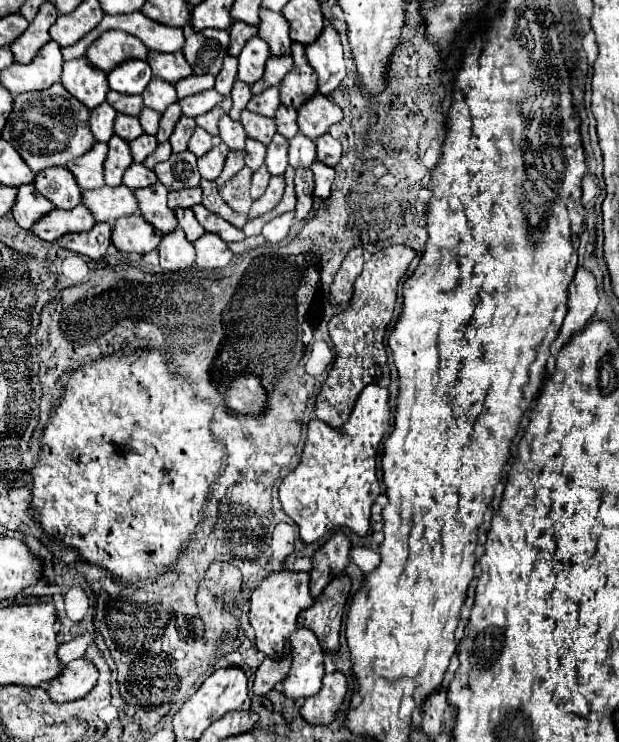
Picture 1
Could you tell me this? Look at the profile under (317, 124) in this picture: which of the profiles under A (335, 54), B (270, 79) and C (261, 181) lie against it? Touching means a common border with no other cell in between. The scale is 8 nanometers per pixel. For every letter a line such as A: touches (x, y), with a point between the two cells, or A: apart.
A: touches (323, 94)
B: apart
C: apart

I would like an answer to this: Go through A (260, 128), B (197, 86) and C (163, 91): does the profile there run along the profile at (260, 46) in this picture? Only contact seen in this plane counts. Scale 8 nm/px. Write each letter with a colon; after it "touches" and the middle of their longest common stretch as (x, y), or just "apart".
A: apart
B: apart
C: apart

